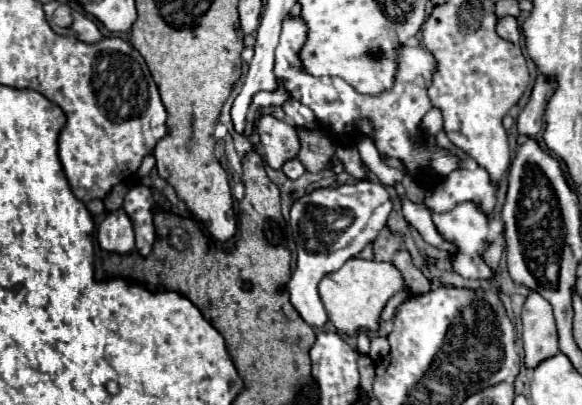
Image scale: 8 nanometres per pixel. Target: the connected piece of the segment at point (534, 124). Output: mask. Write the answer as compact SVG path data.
M538 75L534 91L530 95L528 105L522 109L520 117L516 119L516 129L520 135L528 135L534 137L544 123L544 111L546 111L546 103L552 97L556 89L554 81L548 81L544 75Z

